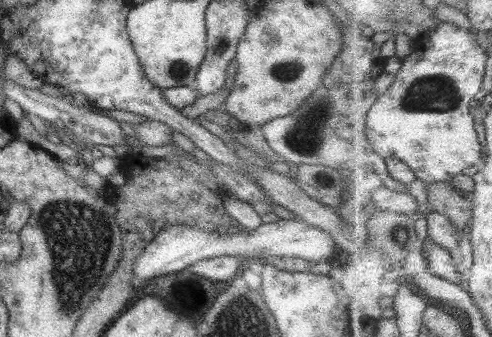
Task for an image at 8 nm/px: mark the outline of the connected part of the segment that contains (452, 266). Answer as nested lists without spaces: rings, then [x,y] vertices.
[[[431,236],[427,237],[425,241],[425,261],[427,261],[426,270],[431,274],[435,274],[452,283],[466,286],[468,273],[464,272],[462,275],[457,270],[458,256],[451,254],[445,248],[441,248]]]

